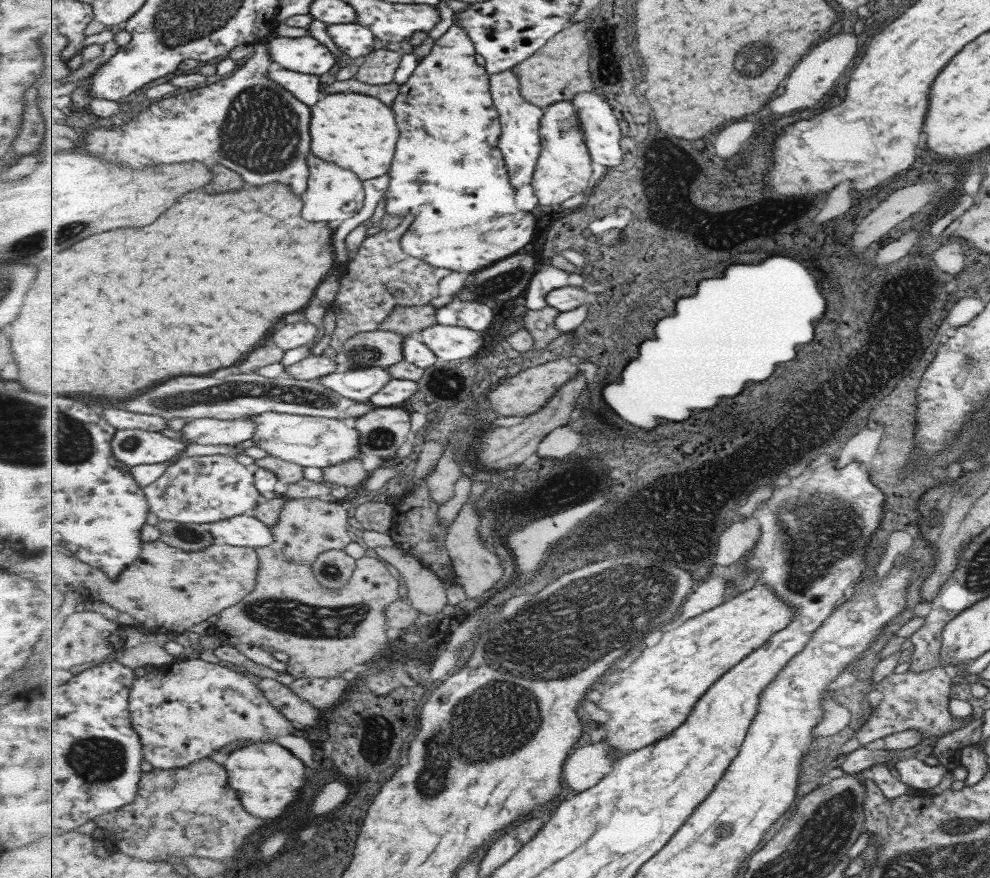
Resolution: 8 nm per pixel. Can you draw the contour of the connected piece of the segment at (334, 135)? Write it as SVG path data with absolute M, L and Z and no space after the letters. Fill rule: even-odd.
M329 93L312 106L312 118L312 150L316 156L355 172L361 180L389 174L401 134L396 111L391 106L367 94Z

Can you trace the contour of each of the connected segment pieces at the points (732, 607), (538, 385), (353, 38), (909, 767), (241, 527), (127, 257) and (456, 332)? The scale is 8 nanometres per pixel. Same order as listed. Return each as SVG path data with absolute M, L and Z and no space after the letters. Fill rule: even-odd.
M759 583L749 591L731 596L718 607L685 621L678 628L667 630L656 645L643 650L643 656L623 670L623 678L607 682L597 706L607 710L610 719L599 726L599 738L608 741L610 748L628 755L667 737L688 720L696 704L724 674L769 642L775 634L788 628L793 618L797 618L796 608L790 606L787 599L780 598L771 586Z
M567 358L549 361L523 369L516 375L506 380L496 381L488 394L492 409L501 416L526 417L544 408L553 398L553 395L569 381L573 380L580 372L579 366Z
M361 23L329 25L328 33L339 50L353 59L364 58L378 46L374 32Z
M916 758L899 760L895 762L894 768L898 772L900 780L919 793L939 784L943 775L949 772L947 768L940 764L927 766L921 759Z
M251 513L226 518L211 523L211 534L218 541L231 546L261 548L274 541L272 529L268 523L261 522Z
M253 186L249 190L239 190L239 192L225 192L225 194L205 194L205 192L193 192L193 194L185 194L185 198L181 198L181 202L177 202L177 206L169 208L153 226L145 226L145 228L125 228L125 230L113 230L113 232L105 232L105 234L95 234L91 238L85 238L83 242L79 242L77 246L71 246L69 250L63 250L57 260L55 256L47 256L47 260L41 260L39 262L39 270L37 270L37 276L31 284L31 288L27 290L25 298L23 298L23 304L21 310L17 313L17 316L5 326L4 335L10 342L10 351L14 362L17 364L19 370L17 370L17 382L25 388L25 390L33 390L33 392L39 392L39 394L65 394L65 396L75 396L75 394L91 394L91 396L109 396L111 398L131 398L135 396L135 392L143 392L147 388L153 388L157 386L157 382L163 382L163 380L169 380L173 376L181 376L181 374L193 374L193 376L201 376L201 374L209 374L213 370L219 370L219 368L229 368L229 366L235 366L243 360L243 356L247 356L249 352L253 352L255 344L261 342L265 338L265 332L277 324L275 318L283 318L285 314L293 314L301 308L307 308L307 304L312 302L311 298L315 296L315 290L317 286L325 280L325 276L331 272L331 268L335 266L335 249L334 249L334 233L333 228L327 226L328 222L307 222L303 218L303 198L301 195L297 196L294 190L291 190L289 186Z
M437 323L422 332L423 342L439 359L451 362L459 358L471 358L485 344L481 331L464 326L445 326Z

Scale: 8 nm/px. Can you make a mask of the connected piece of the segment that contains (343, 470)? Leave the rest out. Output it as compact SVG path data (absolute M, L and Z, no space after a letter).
M355 457L351 461L345 461L329 468L323 468L324 481L335 483L348 488L353 494L363 486L370 472L363 468L361 457Z

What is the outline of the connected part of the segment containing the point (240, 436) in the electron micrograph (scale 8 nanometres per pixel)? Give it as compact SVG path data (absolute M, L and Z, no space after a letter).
M252 416L233 420L217 418L198 418L190 421L182 428L183 437L191 444L219 446L220 444L241 444L253 439L257 432Z

